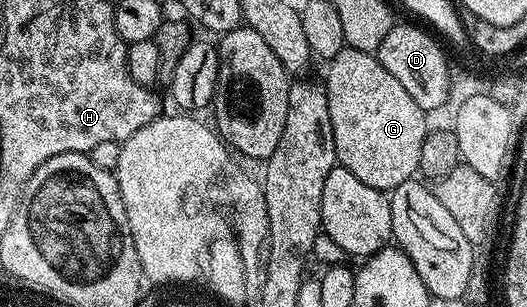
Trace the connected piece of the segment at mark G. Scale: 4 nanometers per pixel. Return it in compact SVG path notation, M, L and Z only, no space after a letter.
M343 47L336 57L326 64L326 83L324 90L328 101L328 113L332 117L332 137L337 162L348 168L364 185L372 185L372 189L387 193L396 190L404 181L415 178L419 174L420 145L424 145L424 137L428 134L426 127L427 112L422 110L412 97L408 97L408 89L384 69L377 54L358 51L355 47Z

